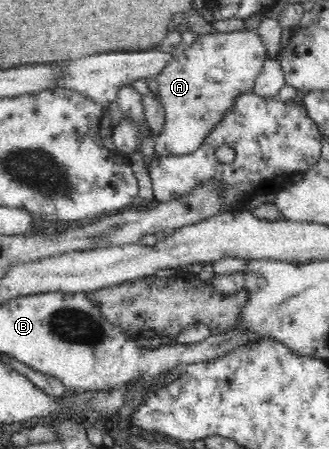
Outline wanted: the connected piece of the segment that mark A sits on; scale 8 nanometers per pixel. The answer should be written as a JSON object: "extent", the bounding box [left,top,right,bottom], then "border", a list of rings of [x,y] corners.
{"extent":[154,30,268,160],"border":[[[255,30],[195,35],[190,47],[175,55],[155,77],[157,96],[166,112],[165,126],[154,140],[155,160],[195,152],[235,104],[235,98],[252,92],[254,80],[268,59],[266,46]]]}

